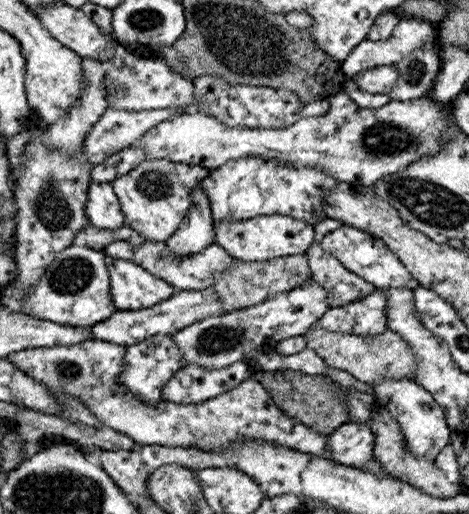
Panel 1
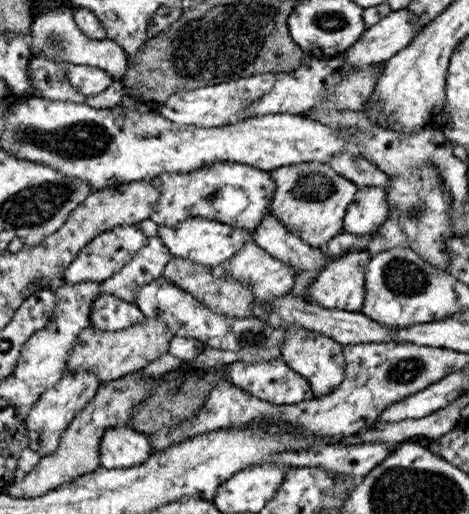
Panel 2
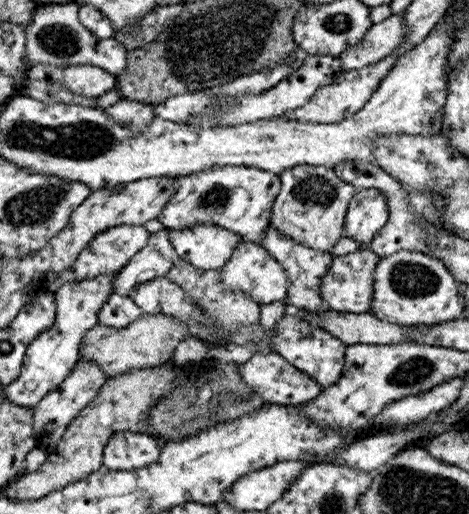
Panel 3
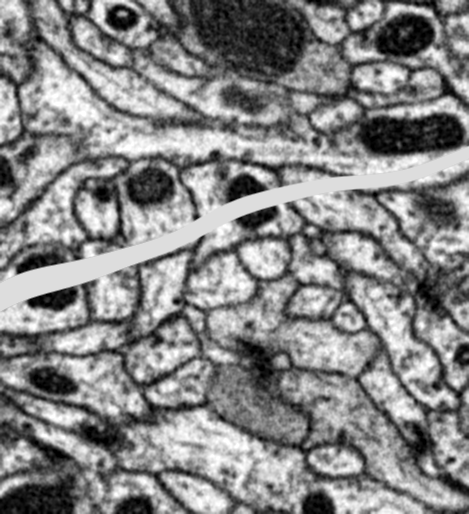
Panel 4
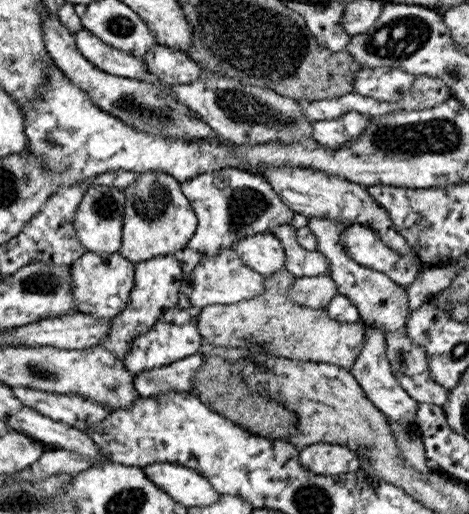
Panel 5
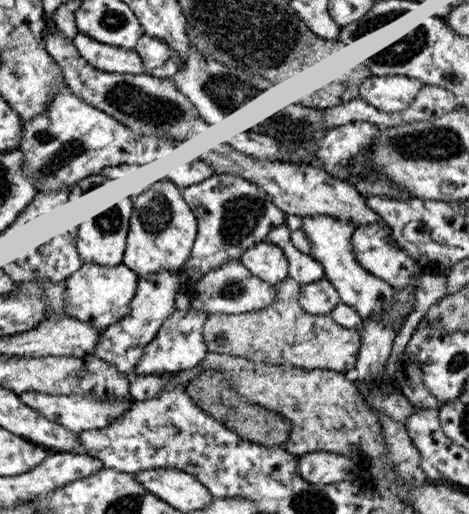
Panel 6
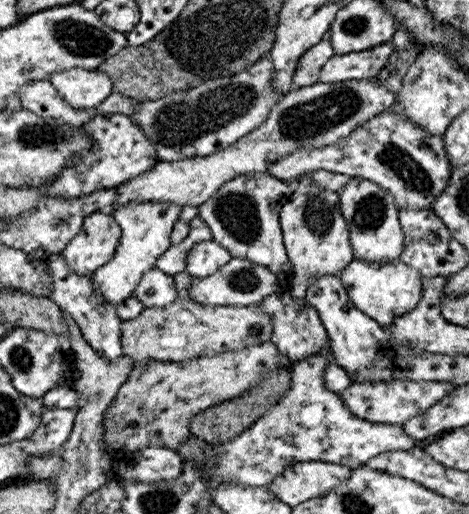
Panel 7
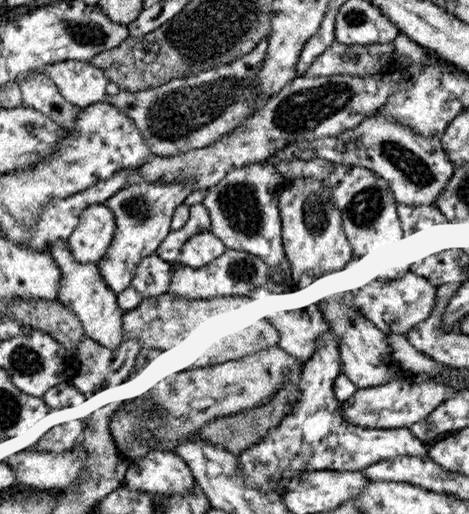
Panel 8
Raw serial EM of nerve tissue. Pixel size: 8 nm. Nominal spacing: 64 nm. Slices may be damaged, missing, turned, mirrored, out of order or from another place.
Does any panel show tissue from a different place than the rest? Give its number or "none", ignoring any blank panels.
none

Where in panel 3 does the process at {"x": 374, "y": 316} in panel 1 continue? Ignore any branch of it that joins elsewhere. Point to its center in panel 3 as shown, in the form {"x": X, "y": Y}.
{"x": 118, "y": 311}

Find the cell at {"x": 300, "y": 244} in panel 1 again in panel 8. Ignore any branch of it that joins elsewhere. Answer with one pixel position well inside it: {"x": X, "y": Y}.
{"x": 198, "y": 251}

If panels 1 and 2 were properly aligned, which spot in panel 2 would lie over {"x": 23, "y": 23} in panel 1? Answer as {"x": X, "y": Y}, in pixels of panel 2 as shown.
{"x": 445, "y": 23}

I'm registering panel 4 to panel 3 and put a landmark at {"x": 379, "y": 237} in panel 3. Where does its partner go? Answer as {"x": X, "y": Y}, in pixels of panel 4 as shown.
{"x": 85, "y": 226}

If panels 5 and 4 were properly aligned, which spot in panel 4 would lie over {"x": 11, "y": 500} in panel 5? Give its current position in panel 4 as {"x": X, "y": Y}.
{"x": 13, "y": 505}

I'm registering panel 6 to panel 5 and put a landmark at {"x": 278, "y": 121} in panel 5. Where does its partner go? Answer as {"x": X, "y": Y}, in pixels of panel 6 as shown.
{"x": 282, "y": 128}

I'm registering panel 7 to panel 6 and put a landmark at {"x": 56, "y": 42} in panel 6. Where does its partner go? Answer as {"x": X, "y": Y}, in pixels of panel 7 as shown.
{"x": 411, "y": 43}

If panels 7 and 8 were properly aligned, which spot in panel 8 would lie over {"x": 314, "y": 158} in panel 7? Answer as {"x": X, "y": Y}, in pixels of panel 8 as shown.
{"x": 309, "y": 146}

